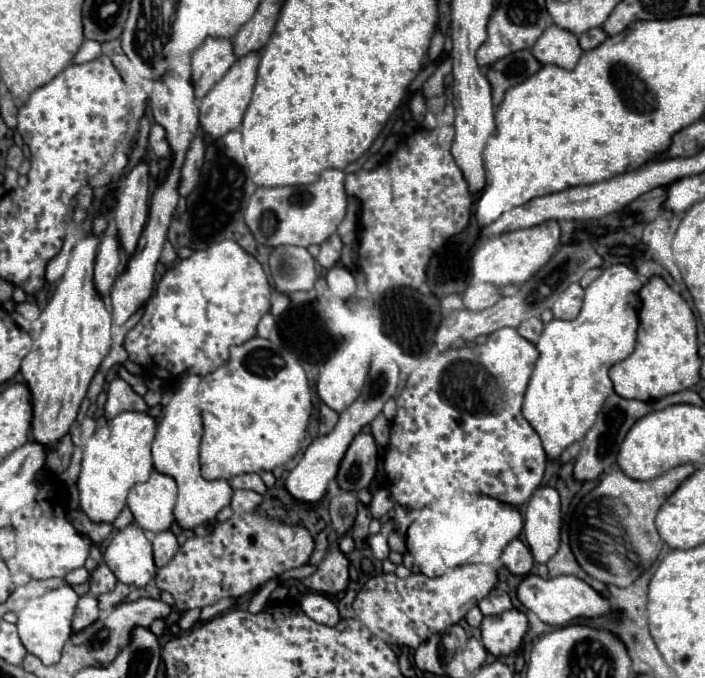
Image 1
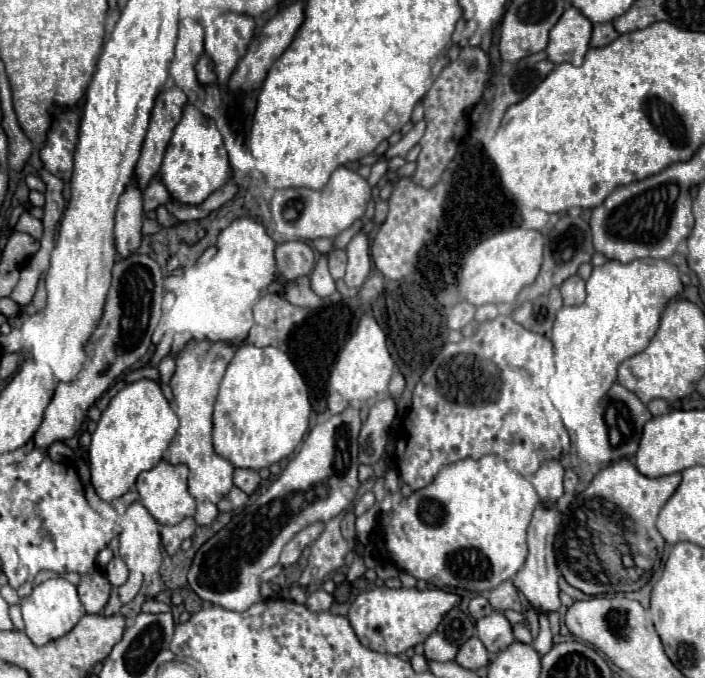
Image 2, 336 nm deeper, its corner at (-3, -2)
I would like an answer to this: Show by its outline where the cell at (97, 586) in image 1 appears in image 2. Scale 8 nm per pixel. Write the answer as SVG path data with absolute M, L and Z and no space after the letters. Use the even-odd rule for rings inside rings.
M120 556L112 558L112 560L108 562L108 566L104 568L104 576L108 578L108 582L110 582L114 588L122 586L122 584L128 580L128 568L124 566L124 560L122 560Z

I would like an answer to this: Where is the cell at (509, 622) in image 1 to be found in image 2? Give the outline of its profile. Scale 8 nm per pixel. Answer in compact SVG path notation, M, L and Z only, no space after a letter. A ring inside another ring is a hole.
M492 612L488 618L480 618L476 622L476 636L488 652L502 652L514 642L512 624L502 612Z

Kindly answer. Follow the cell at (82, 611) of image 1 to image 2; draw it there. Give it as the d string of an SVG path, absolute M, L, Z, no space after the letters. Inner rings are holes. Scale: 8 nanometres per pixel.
M102 572L84 574L78 584L78 596L80 596L80 602L86 610L86 614L100 614L104 610L104 606L108 604L110 590L112 590L112 586L102 576Z

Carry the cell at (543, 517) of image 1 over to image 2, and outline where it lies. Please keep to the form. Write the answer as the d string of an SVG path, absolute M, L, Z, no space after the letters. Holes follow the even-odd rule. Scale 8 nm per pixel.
M558 460L544 462L540 470L530 478L536 494L540 496L540 502L546 508L554 508L558 500L564 496L564 484L562 484L564 468L560 466Z

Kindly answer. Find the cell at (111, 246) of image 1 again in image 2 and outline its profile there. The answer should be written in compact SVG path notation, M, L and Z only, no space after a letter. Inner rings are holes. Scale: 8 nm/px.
M130 182L120 196L116 210L116 252L126 258L140 248L142 242L142 190L136 182Z

